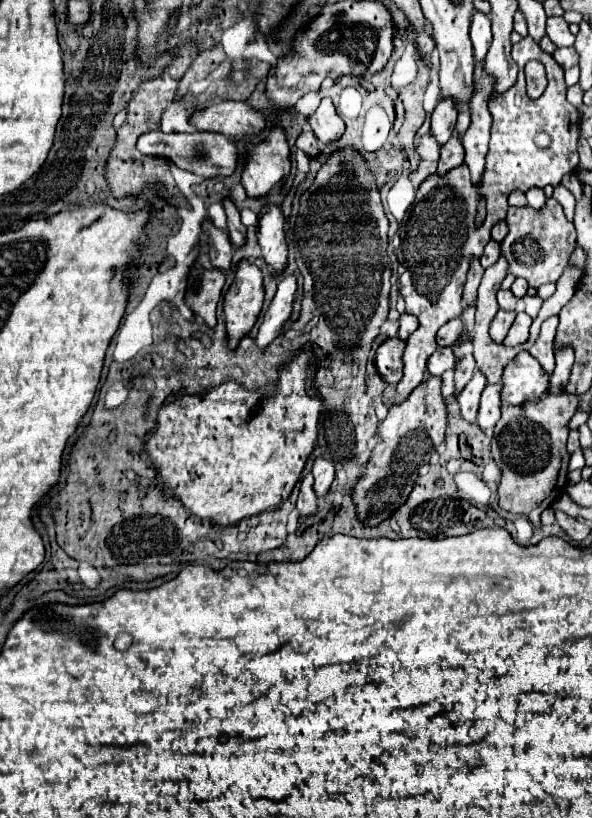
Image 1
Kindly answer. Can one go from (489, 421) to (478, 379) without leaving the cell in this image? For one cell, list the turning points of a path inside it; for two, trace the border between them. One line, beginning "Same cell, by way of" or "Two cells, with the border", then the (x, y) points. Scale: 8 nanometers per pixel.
Two cells, with the border (475, 423), (477, 421), (477, 414), (480, 406), (480, 397), (483, 393), (483, 390), (486, 388), (487, 384)

